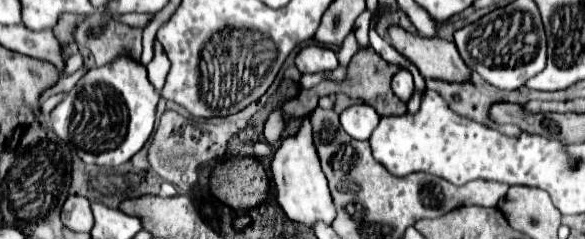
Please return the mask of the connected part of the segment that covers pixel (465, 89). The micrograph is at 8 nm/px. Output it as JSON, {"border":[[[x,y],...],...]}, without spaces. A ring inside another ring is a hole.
{"border":[[[473,74],[465,84],[449,84],[443,80],[425,80],[425,84],[427,88],[439,92],[455,112],[473,118],[489,128],[495,128],[493,124],[497,122],[491,122],[491,118],[487,116],[487,106],[493,106],[495,102],[507,102],[511,100],[509,96],[513,96],[483,82],[479,74]]]}

